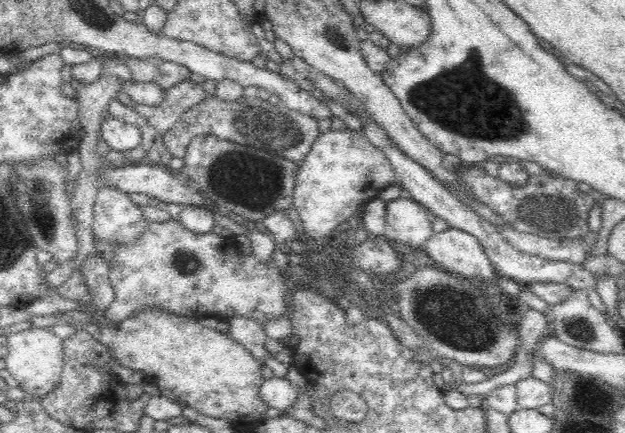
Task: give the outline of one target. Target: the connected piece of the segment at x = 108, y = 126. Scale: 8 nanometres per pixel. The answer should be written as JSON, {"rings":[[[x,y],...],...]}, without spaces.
{"rings":[[[109,117],[101,121],[100,135],[108,146],[118,152],[141,146],[141,132],[136,125]]]}

